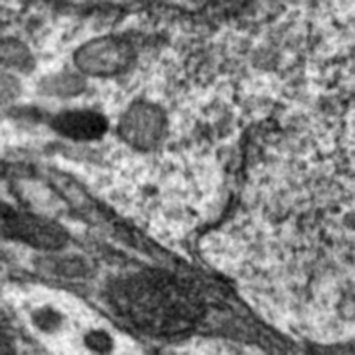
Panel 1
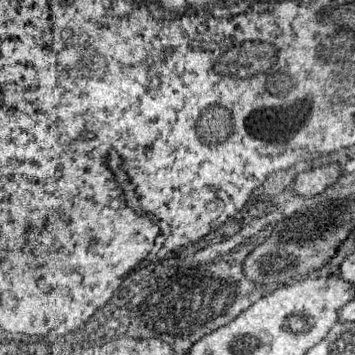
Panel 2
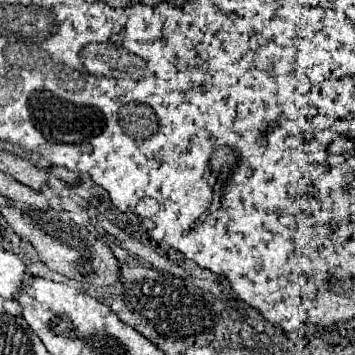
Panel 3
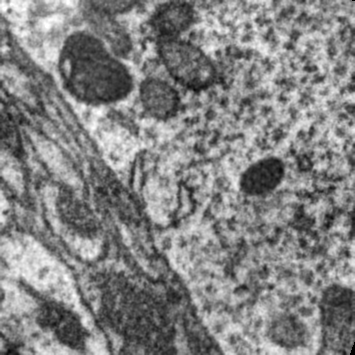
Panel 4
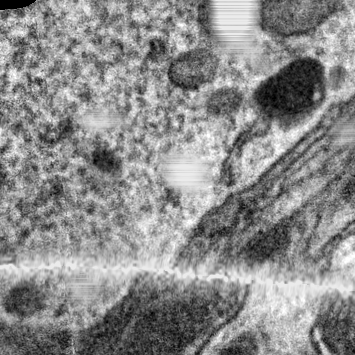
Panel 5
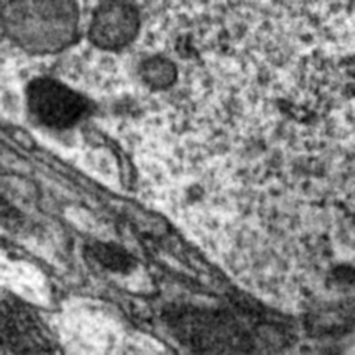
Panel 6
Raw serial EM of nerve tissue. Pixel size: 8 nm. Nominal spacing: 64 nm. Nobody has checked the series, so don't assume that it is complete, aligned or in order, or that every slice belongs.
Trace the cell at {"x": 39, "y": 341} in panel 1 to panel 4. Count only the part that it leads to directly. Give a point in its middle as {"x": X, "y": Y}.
{"x": 47, "y": 323}

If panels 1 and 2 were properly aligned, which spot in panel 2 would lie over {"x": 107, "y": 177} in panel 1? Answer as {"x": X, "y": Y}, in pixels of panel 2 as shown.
{"x": 246, "y": 173}

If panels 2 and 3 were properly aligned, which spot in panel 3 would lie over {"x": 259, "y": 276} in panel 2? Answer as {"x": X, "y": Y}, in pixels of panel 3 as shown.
{"x": 94, "y": 275}

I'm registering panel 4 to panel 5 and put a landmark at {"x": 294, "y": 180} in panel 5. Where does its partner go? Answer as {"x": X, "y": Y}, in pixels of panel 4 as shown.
{"x": 70, "y": 153}

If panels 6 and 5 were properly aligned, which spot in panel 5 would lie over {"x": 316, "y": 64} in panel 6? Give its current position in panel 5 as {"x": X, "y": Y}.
{"x": 29, "y": 88}

